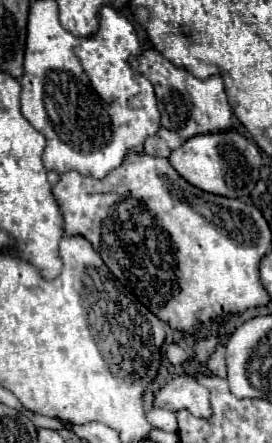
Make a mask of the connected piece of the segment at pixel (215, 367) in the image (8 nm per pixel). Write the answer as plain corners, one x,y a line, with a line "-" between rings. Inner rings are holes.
218,346
218,350
208,358
208,370
218,376
226,378
226,360
224,360
224,346

